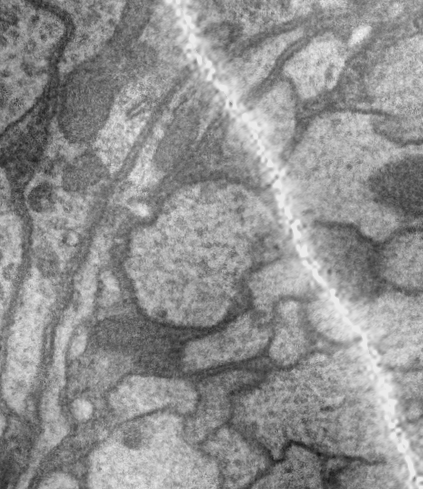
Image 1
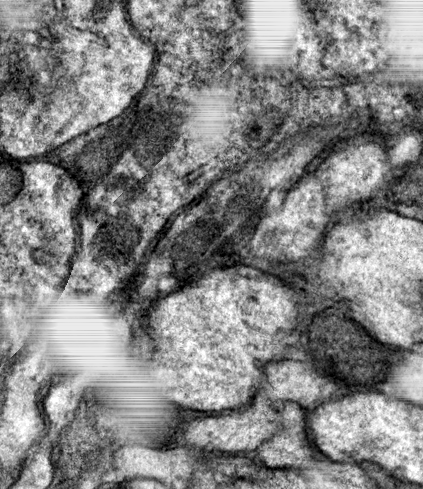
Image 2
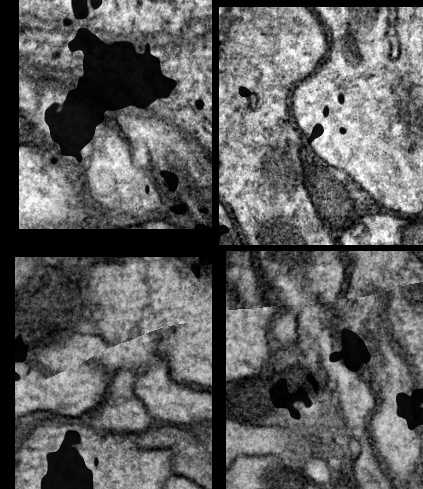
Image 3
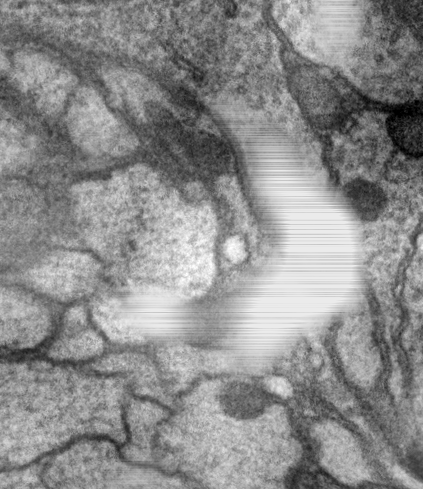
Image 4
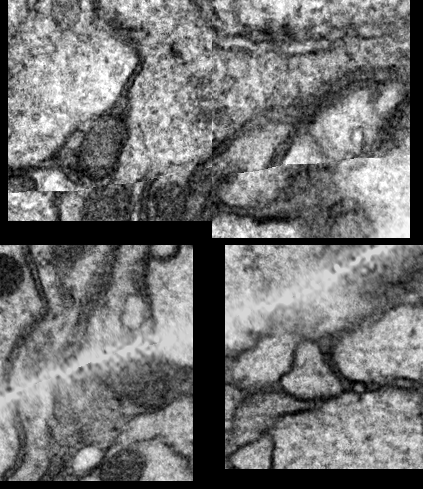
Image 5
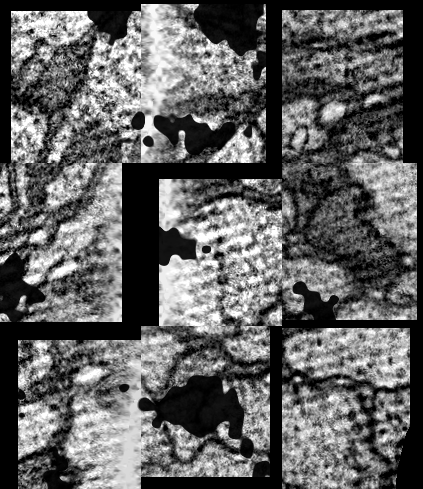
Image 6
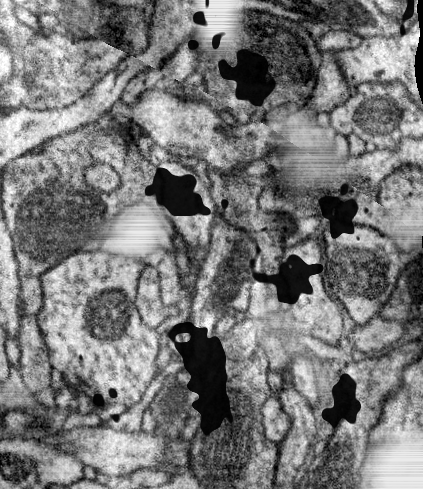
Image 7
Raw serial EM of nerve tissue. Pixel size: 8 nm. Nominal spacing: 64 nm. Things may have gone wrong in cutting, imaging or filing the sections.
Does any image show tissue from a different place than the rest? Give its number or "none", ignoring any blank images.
7

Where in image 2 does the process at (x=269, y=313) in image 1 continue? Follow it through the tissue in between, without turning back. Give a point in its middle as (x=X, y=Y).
(x=290, y=381)

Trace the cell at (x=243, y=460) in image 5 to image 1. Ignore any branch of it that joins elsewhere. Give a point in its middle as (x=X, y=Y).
(x=241, y=460)

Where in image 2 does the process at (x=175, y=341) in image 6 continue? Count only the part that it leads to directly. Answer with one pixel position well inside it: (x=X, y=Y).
(x=176, y=467)

